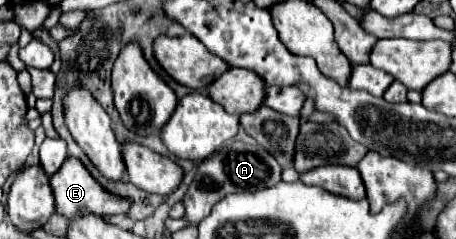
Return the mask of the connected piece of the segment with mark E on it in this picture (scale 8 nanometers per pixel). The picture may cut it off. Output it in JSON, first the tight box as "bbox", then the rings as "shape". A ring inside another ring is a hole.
{"bbox":[49,158,129,220],"shape":[[[67,158],[63,162],[63,166],[53,176],[49,176],[49,186],[55,196],[57,212],[61,216],[65,216],[67,220],[73,220],[75,216],[85,216],[85,214],[105,218],[105,216],[113,216],[113,214],[125,214],[129,210],[129,202],[125,198],[117,198],[117,196],[105,192],[77,158]]]}

